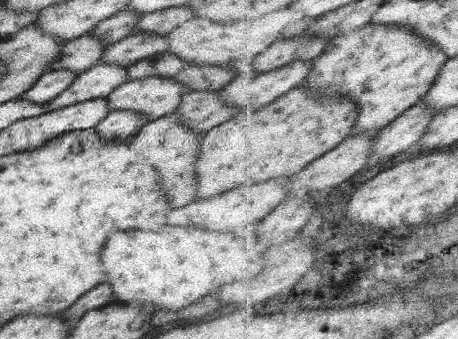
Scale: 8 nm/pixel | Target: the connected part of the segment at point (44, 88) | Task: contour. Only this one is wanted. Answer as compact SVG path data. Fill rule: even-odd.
M67 69L49 70L18 98L45 105L67 88L75 80L76 75L76 72Z

